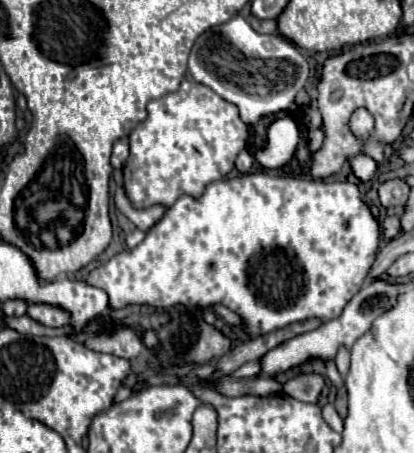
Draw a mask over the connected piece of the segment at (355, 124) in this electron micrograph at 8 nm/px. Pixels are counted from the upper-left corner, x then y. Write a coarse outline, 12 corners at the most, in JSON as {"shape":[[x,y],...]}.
{"shape":[[366,109],[350,115],[350,131],[358,139],[370,135],[374,119],[370,119]]}

